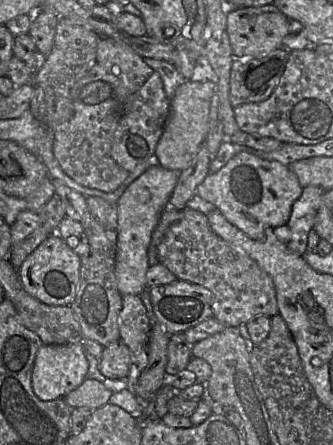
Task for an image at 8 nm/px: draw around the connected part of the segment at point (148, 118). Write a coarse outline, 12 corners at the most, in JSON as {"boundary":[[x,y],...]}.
{"boundary":[[100,37],[53,129],[62,170],[115,191],[170,111],[140,55]]}

